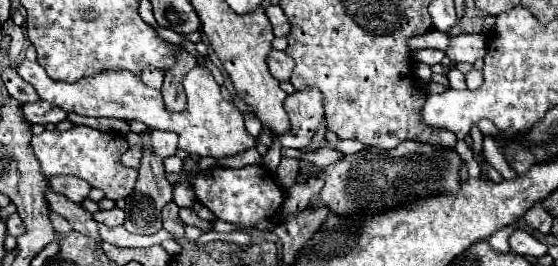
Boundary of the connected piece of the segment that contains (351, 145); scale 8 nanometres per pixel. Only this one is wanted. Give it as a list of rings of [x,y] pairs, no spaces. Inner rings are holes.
[[[325,139],[323,146],[333,147],[345,155],[354,154],[366,148],[364,144],[355,140],[338,140],[333,143]]]

